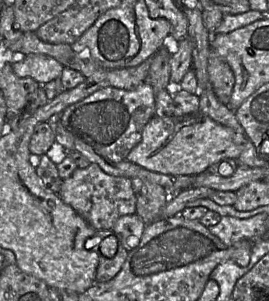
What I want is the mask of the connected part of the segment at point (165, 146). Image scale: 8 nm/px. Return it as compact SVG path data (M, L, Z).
M201 113L182 116L153 116L144 126L142 138L127 155L127 161L136 163L150 171L170 175L198 175L207 171L212 164L226 158L236 159L244 147L245 136L237 135L233 129L223 126Z

